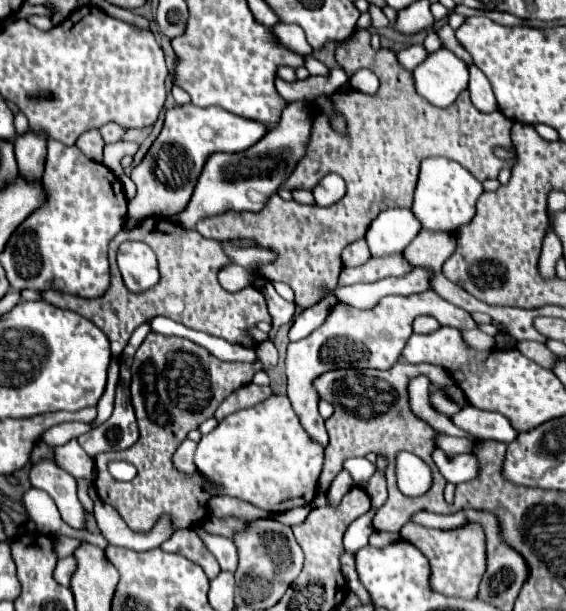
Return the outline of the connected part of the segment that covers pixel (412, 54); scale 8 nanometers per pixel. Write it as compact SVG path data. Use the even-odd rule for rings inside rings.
M412 45L412 47L408 47L408 49L402 49L402 51L398 51L396 53L396 57L398 57L398 63L404 67L404 69L408 69L408 71L412 71L416 65L420 65L424 59L426 59L426 49L422 47L422 45Z

